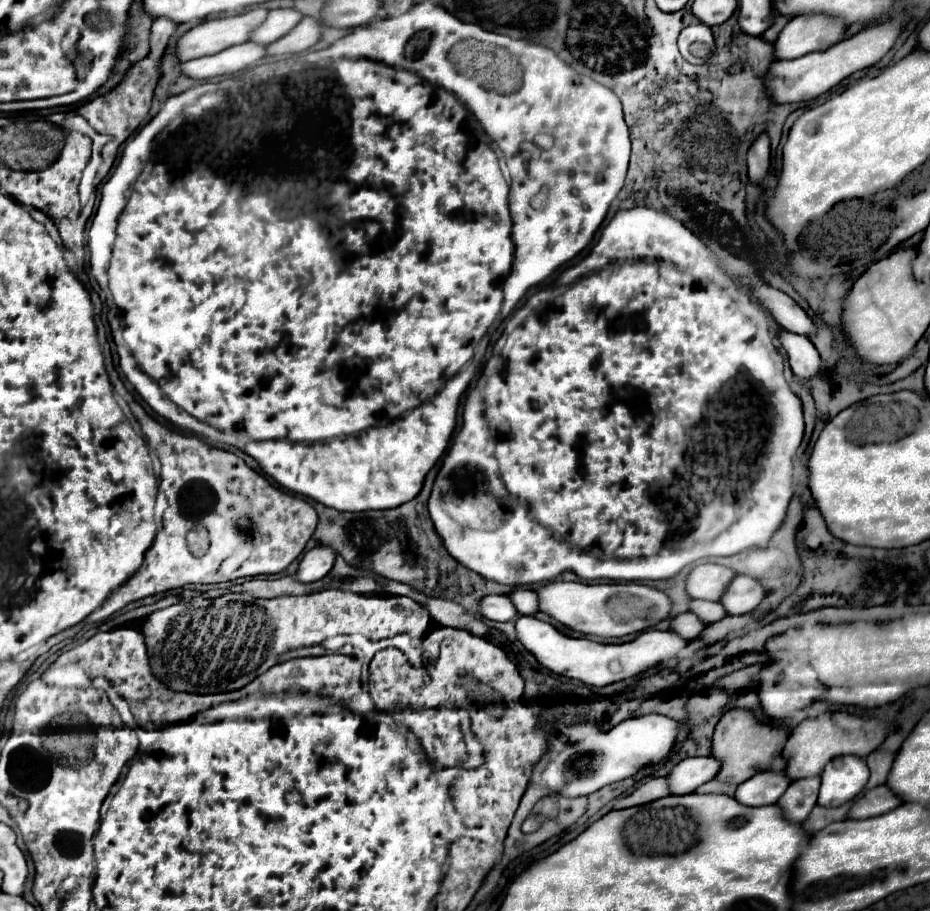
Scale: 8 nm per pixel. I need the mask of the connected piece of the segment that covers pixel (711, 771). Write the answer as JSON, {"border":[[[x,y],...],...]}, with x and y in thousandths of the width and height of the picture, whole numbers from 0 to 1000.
{"border":[[[766,830],[731,834],[716,852],[720,872],[735,874],[740,869],[746,869],[751,863],[766,856],[772,850],[772,843],[774,843],[774,836],[770,836]]]}

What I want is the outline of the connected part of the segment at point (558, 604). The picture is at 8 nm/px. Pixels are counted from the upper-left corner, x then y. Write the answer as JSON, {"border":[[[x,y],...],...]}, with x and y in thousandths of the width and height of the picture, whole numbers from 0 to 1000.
{"border":[[[591,639],[583,645],[576,648],[576,652],[581,654],[581,670],[591,674],[596,681],[600,681],[602,685],[626,694],[626,696],[639,696],[639,698],[652,698],[652,700],[660,700],[660,698],[673,698],[673,696],[682,696],[682,694],[690,694],[697,692],[701,687],[705,687],[710,681],[718,678],[720,674],[720,656],[714,654],[714,650],[701,645],[701,643],[692,643],[692,641],[626,641],[626,639]]]}

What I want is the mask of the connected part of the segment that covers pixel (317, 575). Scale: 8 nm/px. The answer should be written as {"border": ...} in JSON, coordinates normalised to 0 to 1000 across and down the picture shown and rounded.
{"border":[[[340,599],[340,602],[331,604],[323,615],[318,637],[333,641],[333,639],[348,634],[357,626],[359,613],[361,613],[361,606],[351,599]]]}

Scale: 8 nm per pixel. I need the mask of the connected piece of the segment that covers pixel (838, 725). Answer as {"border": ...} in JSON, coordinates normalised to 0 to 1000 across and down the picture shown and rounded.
{"border":[[[884,784],[871,790],[865,790],[860,797],[856,797],[843,819],[841,830],[845,832],[845,847],[852,852],[852,858],[869,854],[869,852],[880,852],[890,834],[905,830],[905,828],[916,828],[931,832],[935,825],[940,825],[948,812],[953,810],[953,797],[946,790],[931,790],[914,784]]]}

